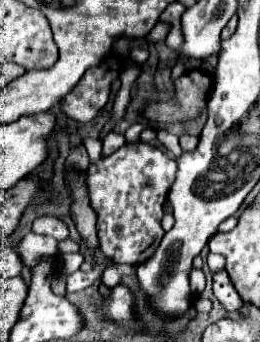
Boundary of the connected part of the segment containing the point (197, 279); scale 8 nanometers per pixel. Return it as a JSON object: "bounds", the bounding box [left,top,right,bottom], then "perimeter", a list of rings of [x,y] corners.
{"bounds":[190,269,206,293],"perimeter":[[[192,269],[192,273],[190,273],[190,285],[192,285],[192,291],[194,291],[194,293],[204,291],[204,287],[206,287],[206,277],[204,277],[204,273],[202,273],[200,269]]]}

